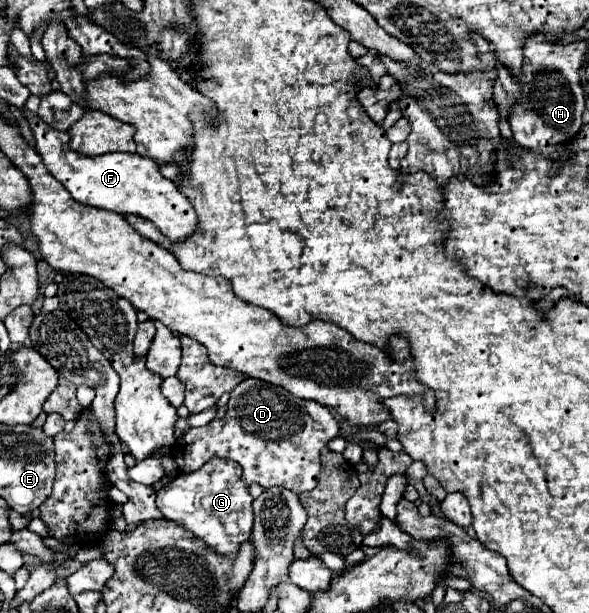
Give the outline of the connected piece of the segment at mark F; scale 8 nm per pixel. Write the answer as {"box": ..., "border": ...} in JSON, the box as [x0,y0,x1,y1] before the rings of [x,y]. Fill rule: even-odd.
{"box":[24,111,198,243],"border":[[[24,111],[24,117],[30,121],[36,139],[36,151],[42,155],[44,165],[60,183],[66,185],[78,203],[120,215],[140,215],[152,221],[170,243],[186,241],[192,237],[192,233],[196,233],[198,215],[192,203],[184,193],[180,193],[174,181],[162,177],[158,165],[152,159],[140,157],[138,153],[106,153],[102,157],[82,157],[68,147],[68,133],[50,129],[44,125],[44,121],[40,121],[36,115],[30,115],[28,111]]]}

